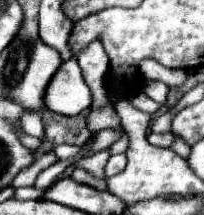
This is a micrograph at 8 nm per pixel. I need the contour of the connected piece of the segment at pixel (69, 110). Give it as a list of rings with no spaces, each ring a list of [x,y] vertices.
[[[76,58],[62,62],[50,80],[50,88],[46,88],[46,108],[64,116],[76,116],[90,108],[90,104],[92,94],[82,78]]]

